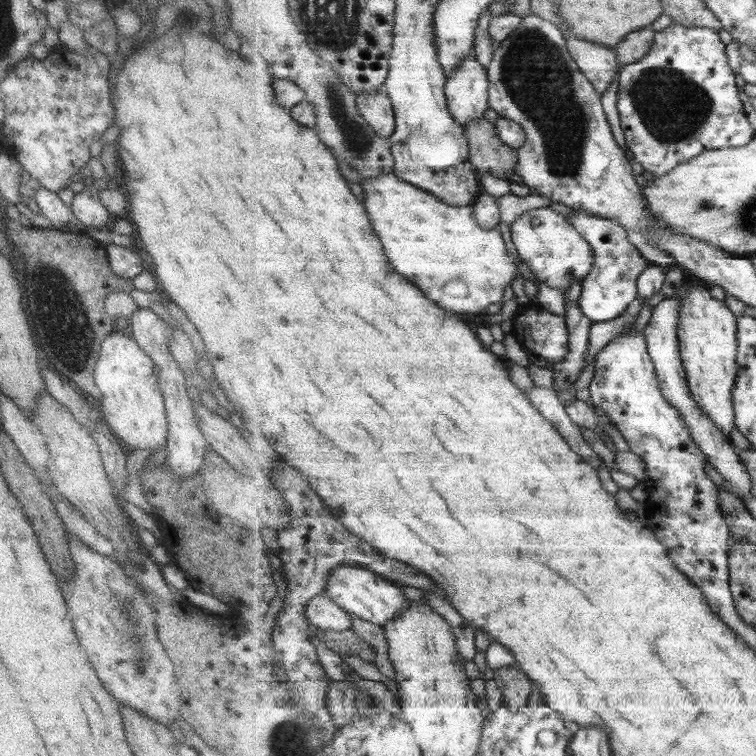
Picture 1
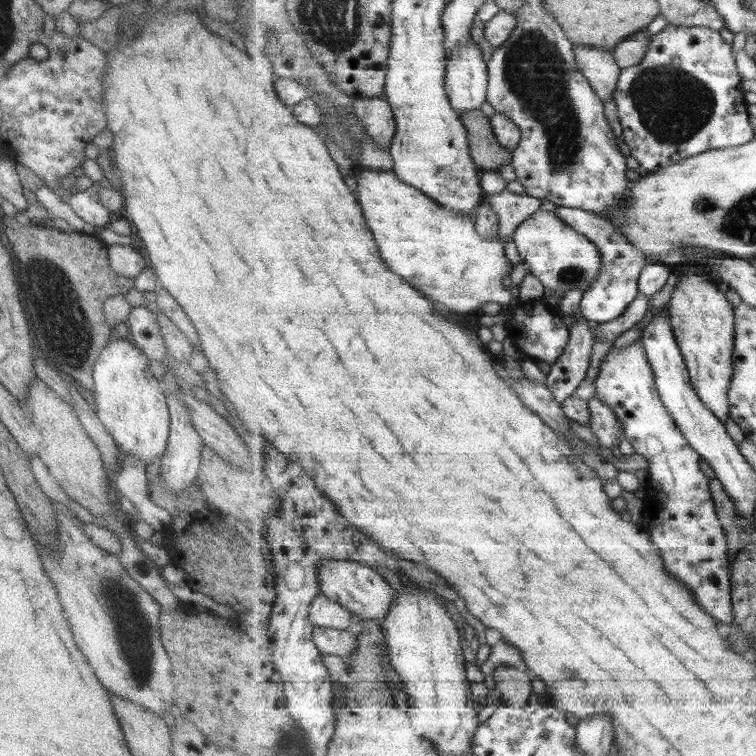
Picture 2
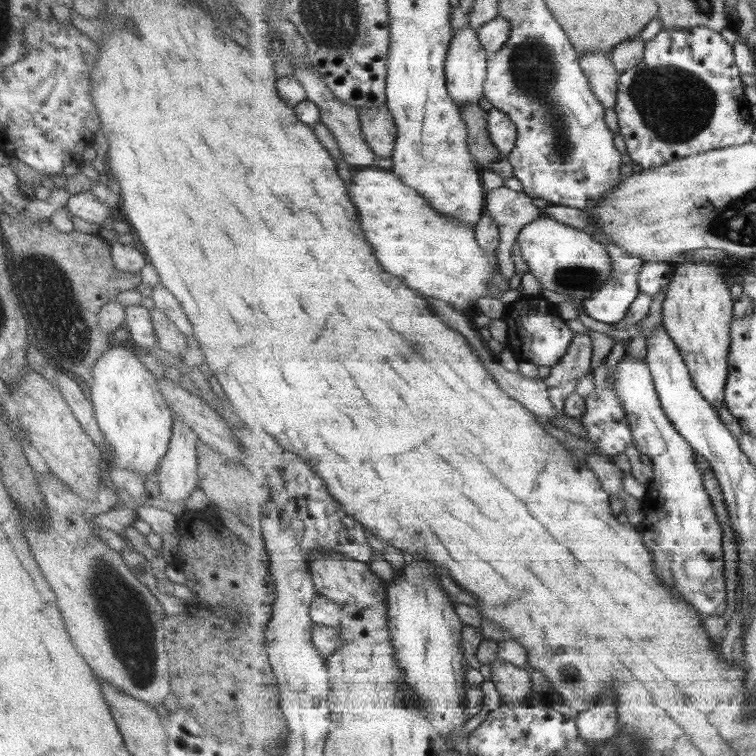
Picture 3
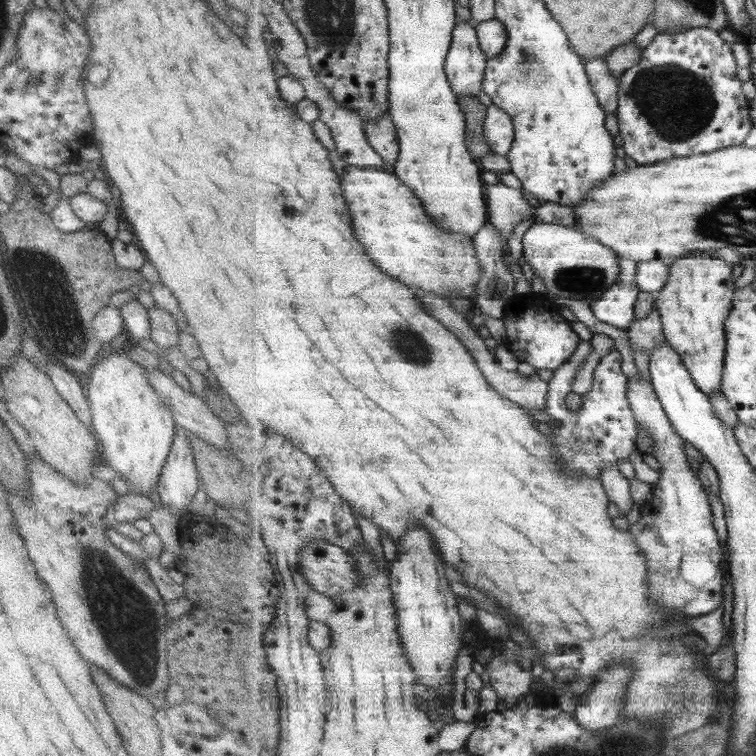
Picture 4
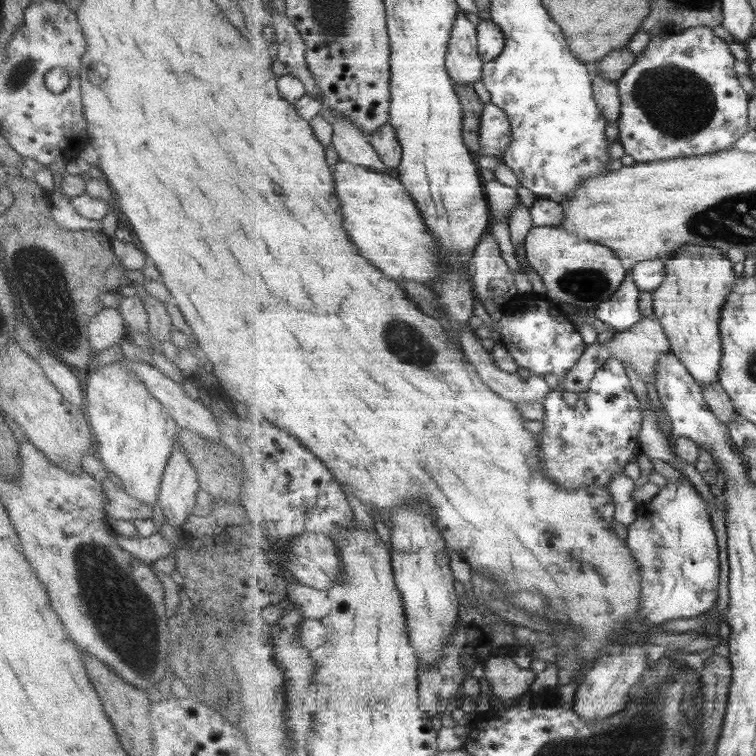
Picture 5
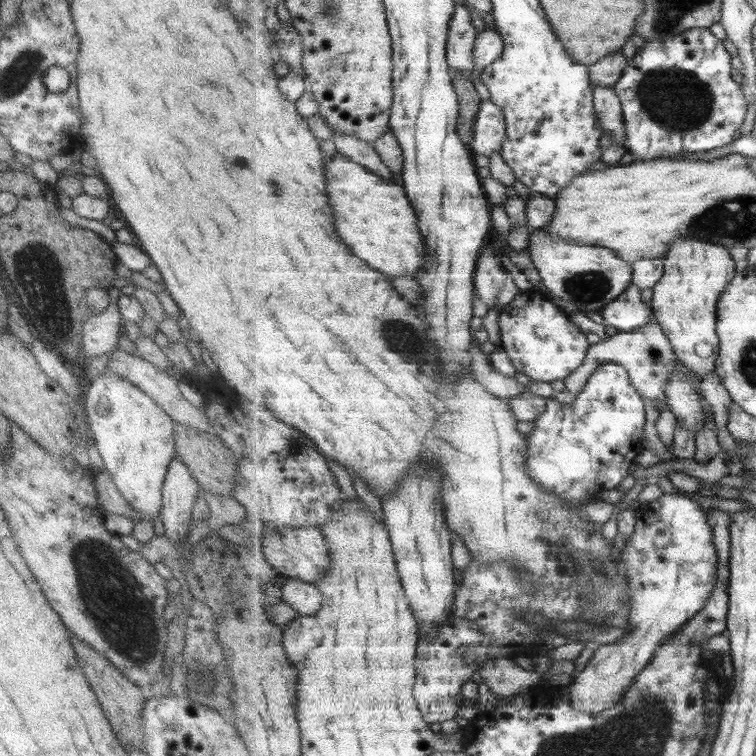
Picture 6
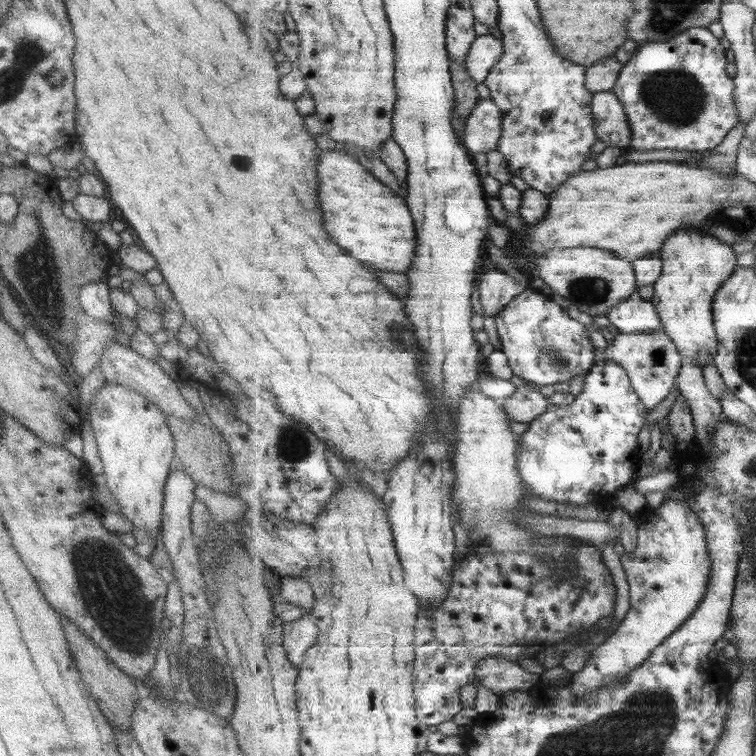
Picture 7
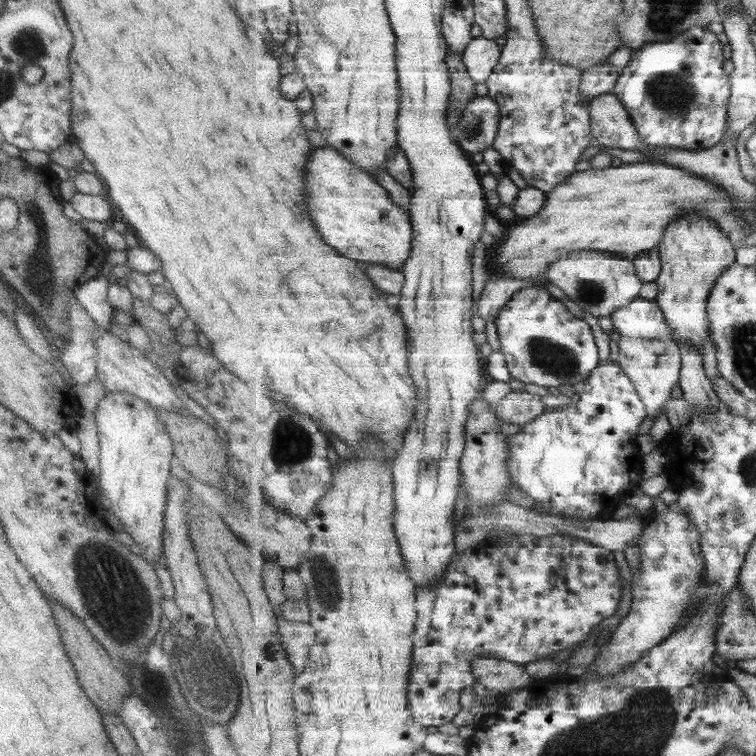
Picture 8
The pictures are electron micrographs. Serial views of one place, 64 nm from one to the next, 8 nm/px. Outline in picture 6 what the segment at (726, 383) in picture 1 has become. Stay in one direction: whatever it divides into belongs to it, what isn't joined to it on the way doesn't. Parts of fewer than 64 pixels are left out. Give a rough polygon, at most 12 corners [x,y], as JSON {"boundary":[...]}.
{"boundary":[[678,238],[653,288],[655,320],[703,381],[717,310],[737,276],[725,246]]}

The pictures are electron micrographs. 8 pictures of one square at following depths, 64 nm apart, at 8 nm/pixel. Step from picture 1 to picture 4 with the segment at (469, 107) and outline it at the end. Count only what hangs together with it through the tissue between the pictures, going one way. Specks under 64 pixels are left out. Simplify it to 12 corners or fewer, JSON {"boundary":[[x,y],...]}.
{"boundary":[[458,21],[446,60],[457,97],[481,94],[488,59]]}

